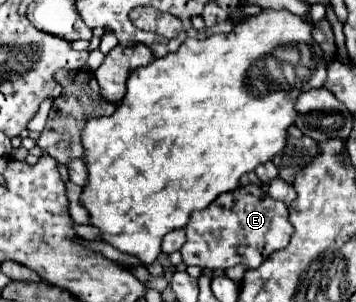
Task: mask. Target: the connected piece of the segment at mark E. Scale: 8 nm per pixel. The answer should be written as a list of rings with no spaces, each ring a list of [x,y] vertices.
[[[246,185],[218,195],[206,209],[194,211],[186,225],[188,239],[180,253],[186,265],[198,265],[202,269],[228,269],[240,263],[256,269],[268,255],[284,249],[290,235],[288,207],[272,199],[258,185]]]

